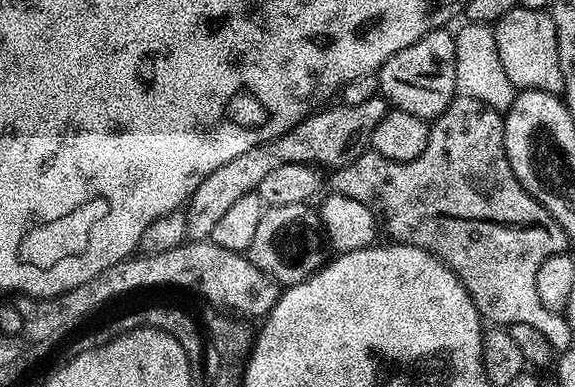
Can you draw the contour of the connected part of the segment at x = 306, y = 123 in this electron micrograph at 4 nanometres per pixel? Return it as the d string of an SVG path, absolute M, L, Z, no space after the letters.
M379 96L372 99L372 104L360 104L359 106L348 106L338 104L335 110L322 108L304 119L299 126L292 128L284 136L273 138L271 142L266 142L262 146L266 150L266 168L282 168L284 158L286 160L308 160L308 158L318 158L330 162L330 164L340 164L340 156L350 142L350 138L360 132L362 128L368 131L380 125L388 113L388 102L385 97Z

